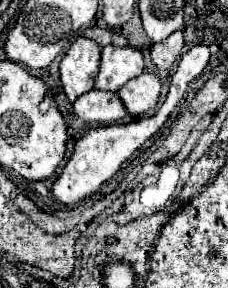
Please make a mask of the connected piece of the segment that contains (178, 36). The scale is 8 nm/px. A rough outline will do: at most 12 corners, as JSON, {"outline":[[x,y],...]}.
{"outline":[[182,32],[152,44],[150,58],[158,70],[176,62],[182,46]]}

